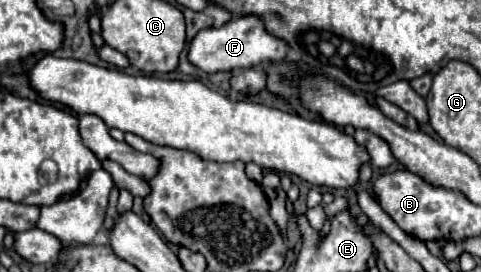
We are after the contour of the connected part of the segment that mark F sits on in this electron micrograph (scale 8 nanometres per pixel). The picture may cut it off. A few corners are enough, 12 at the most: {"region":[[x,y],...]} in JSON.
{"region":[[257,16],[205,28],[187,58],[203,72],[285,60]]}

